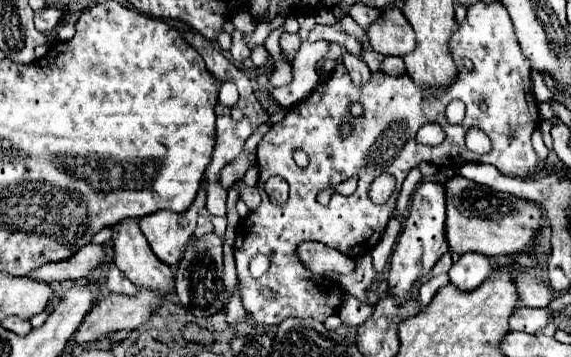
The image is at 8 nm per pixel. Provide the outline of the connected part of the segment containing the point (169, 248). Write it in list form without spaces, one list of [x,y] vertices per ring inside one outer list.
[[[206,179],[198,189],[198,195],[186,213],[152,213],[150,217],[140,217],[138,225],[148,239],[156,257],[168,265],[176,265],[184,245],[196,229],[196,217],[200,205],[206,205]]]

